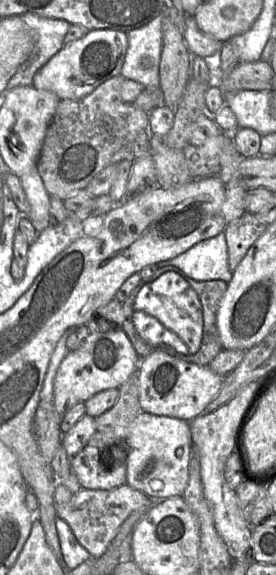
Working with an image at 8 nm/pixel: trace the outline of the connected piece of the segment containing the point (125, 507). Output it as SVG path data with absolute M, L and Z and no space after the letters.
M124 484L112 490L81 488L79 492L72 494L68 502L55 504L55 510L57 517L69 525L77 541L87 550L91 558L99 558L107 550L127 517L141 507L151 507L153 502L146 494Z

